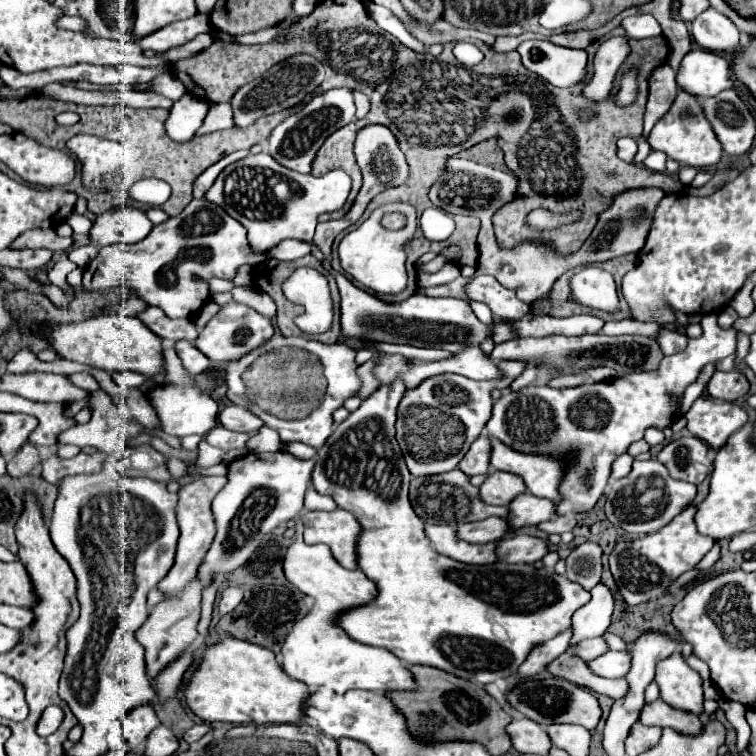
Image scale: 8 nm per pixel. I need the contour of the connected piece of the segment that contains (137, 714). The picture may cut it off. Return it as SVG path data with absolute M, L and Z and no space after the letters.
M144 707L144 709L134 709L132 713L128 713L128 717L124 717L122 725L124 725L124 739L126 739L126 745L130 747L130 751L142 753L148 733L152 729L156 729L160 725L160 721L154 715L154 709Z

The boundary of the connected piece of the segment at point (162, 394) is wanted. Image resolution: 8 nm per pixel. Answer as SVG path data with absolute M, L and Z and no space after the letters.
M166 385L166 389L156 389L146 393L150 405L154 407L160 429L172 437L186 437L186 435L206 435L216 425L218 405L216 401L200 391L198 387L184 387L184 385Z

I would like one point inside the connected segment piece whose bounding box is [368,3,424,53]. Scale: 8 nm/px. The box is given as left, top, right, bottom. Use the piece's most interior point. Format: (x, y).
(386, 21)

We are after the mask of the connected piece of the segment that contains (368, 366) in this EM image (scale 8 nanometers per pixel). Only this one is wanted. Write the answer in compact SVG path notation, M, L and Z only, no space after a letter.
M371 359L363 365L361 365L360 367L358 367L357 369L357 373L360 376L362 382L357 397L361 400L365 400L380 386L380 382L378 381L378 379L376 379L376 376L373 374L374 367L374 360Z

